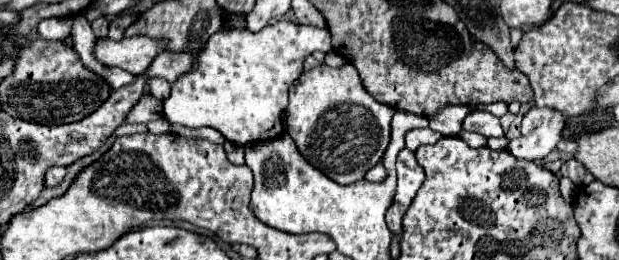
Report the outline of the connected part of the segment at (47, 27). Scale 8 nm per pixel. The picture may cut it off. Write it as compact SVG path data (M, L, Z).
M47 18L37 30L43 40L65 40L71 34L71 24L73 18Z

